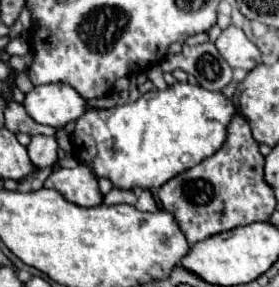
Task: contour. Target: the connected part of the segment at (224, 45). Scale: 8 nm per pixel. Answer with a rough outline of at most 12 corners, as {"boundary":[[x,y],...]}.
{"boundary":[[227,27],[215,47],[235,69],[262,63],[257,45],[243,29]]}

